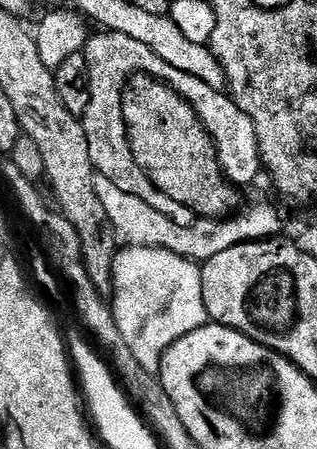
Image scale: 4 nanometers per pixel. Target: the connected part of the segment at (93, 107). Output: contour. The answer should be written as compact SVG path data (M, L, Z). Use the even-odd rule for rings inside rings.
M96 32L89 37L83 48L84 59L90 68L90 104L86 104L86 112L82 119L86 132L86 144L90 146L90 160L93 171L99 177L110 180L122 192L130 192L130 196L138 196L138 200L146 200L154 212L162 212L166 220L170 220L179 226L192 226L196 221L196 213L190 208L179 206L170 196L158 192L154 184L138 168L134 156L130 152L126 124L122 116L120 96L124 93L124 85L128 83L133 74L158 75L159 81L165 84L177 84L176 82L189 81L186 72L178 72L178 68L170 68L146 44L141 44L131 36L114 34L111 32ZM100 33L100 34L96 34ZM160 70L160 74L158 73Z

